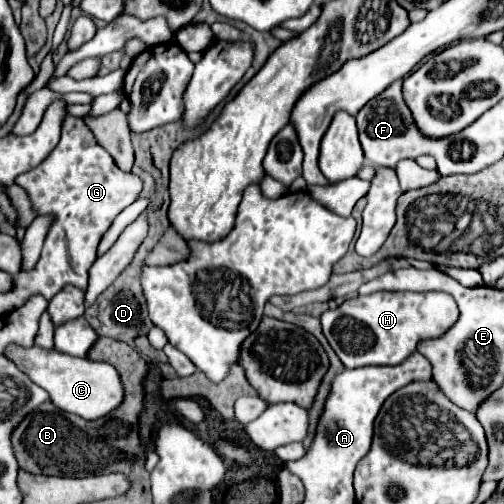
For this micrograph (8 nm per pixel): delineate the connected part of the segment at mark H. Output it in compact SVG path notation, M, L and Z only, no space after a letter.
M374 292L348 298L342 306L326 310L320 316L322 332L344 368L400 364L416 350L420 340L438 338L456 320L458 306L444 292Z

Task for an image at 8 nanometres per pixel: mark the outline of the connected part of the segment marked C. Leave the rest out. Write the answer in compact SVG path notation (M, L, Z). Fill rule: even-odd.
M10 344L6 348L6 358L10 358L34 384L44 388L50 394L50 402L64 412L82 416L84 420L98 420L112 412L124 400L124 390L118 372L114 366L106 362L96 362L90 358L76 358L70 354L62 354L60 350L40 350L40 346L22 348L18 344Z

